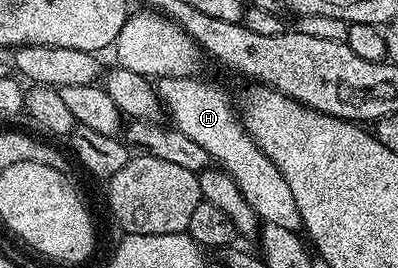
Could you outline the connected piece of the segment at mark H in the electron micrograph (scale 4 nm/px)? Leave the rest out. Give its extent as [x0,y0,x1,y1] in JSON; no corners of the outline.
[156,77,303,233]

